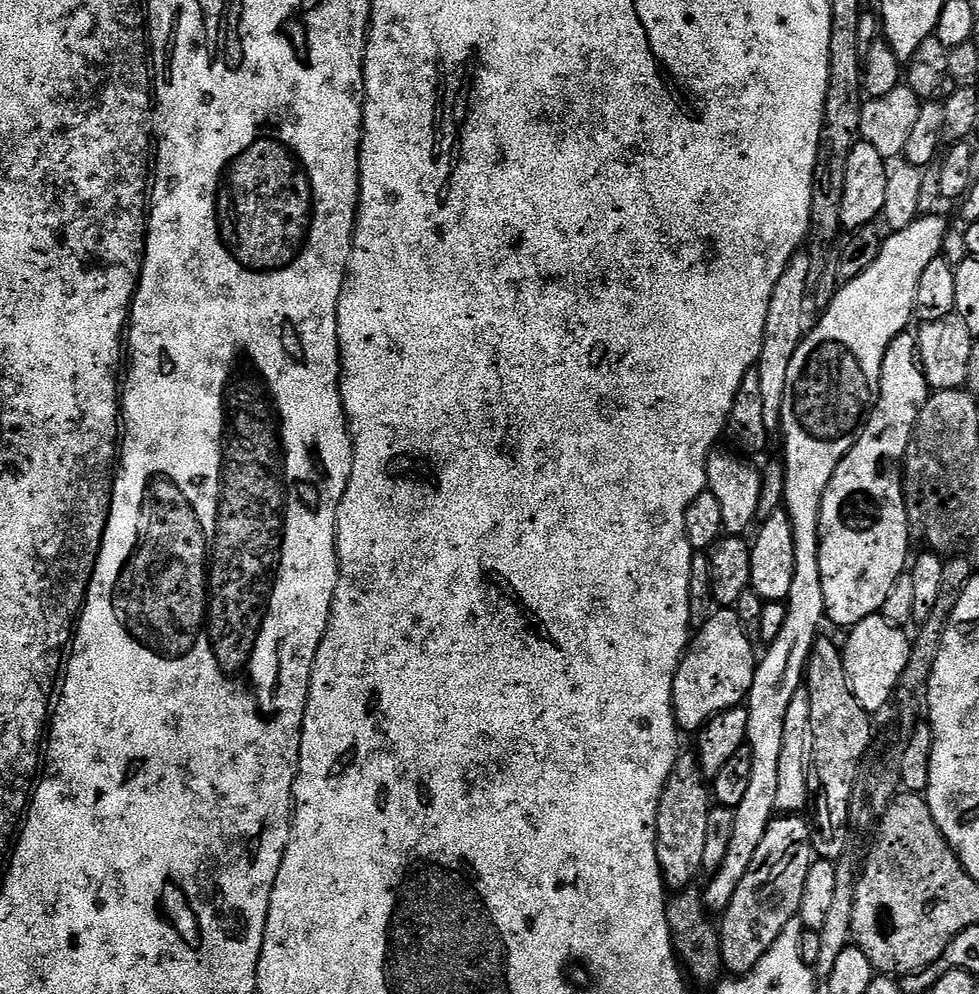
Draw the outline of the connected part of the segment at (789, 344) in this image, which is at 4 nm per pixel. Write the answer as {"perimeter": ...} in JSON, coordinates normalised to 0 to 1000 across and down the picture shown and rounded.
{"perimeter":[[[824,253],[812,254],[809,263],[803,268],[799,280],[795,280],[795,288],[791,288],[791,296],[787,296],[787,312],[782,316],[782,332],[778,340],[778,352],[776,361],[770,371],[774,376],[774,385],[778,391],[778,418],[782,421],[782,429],[785,436],[797,435],[797,413],[799,404],[803,400],[803,376],[807,373],[807,364],[811,360],[811,352],[820,344],[823,337],[823,325],[821,326],[821,305],[827,302],[827,286],[825,281],[829,278],[829,262],[823,256]]]}

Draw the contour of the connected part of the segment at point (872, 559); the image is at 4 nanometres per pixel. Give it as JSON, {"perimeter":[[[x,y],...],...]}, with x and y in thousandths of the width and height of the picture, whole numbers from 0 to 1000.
{"perimeter":[[[924,332],[909,344],[905,360],[901,364],[899,396],[879,430],[872,449],[862,459],[862,464],[852,473],[848,489],[840,501],[838,514],[838,560],[840,573],[840,602],[845,627],[855,628],[868,634],[876,626],[896,619],[905,602],[908,602],[913,586],[924,578],[930,567],[927,559],[927,510],[923,504],[923,481],[920,464],[923,462],[938,416],[950,397],[948,382],[938,361],[938,342],[931,333]]]}

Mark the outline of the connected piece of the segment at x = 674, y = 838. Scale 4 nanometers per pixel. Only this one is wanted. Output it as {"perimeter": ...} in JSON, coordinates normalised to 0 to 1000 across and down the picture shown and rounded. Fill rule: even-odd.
{"perimeter":[[[710,756],[701,757],[692,760],[684,775],[684,783],[680,783],[676,803],[672,807],[670,858],[674,882],[683,898],[708,892],[712,888],[711,880],[719,877],[717,862],[721,851],[721,827],[725,827],[725,815],[729,812],[725,804],[724,786],[715,774]]]}

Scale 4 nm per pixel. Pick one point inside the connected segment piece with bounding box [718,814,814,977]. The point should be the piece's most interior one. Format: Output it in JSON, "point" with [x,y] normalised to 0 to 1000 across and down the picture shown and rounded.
{"point":[785,902]}

